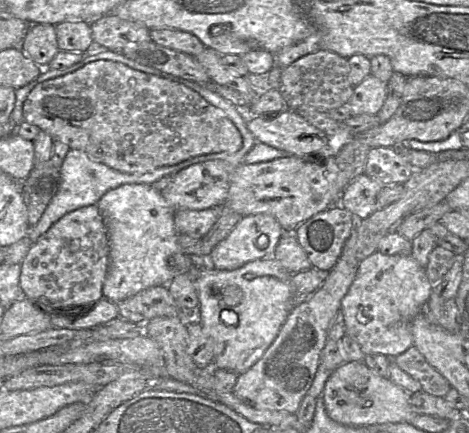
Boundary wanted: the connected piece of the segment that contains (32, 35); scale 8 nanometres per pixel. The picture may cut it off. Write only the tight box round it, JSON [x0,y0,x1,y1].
[20,24,59,66]

